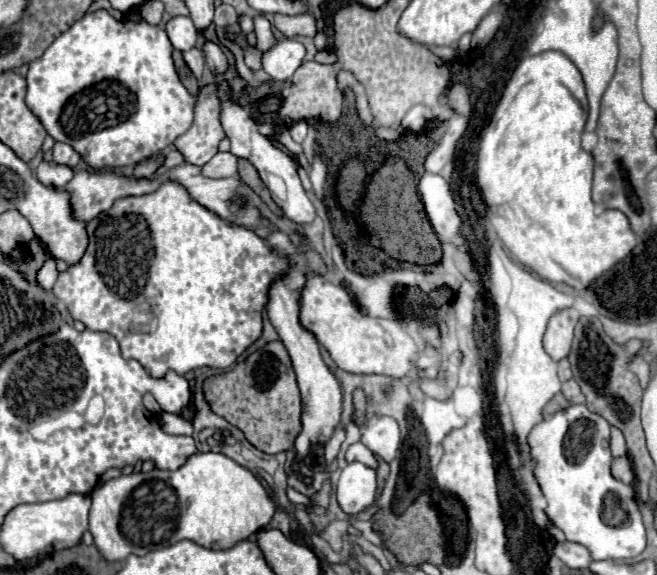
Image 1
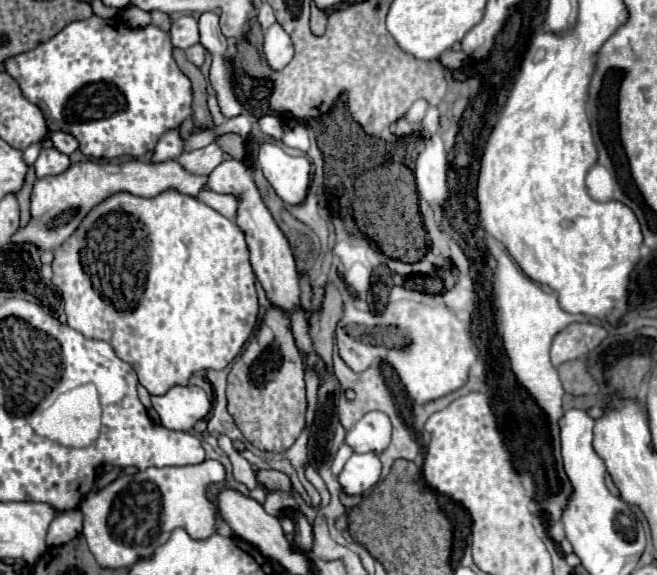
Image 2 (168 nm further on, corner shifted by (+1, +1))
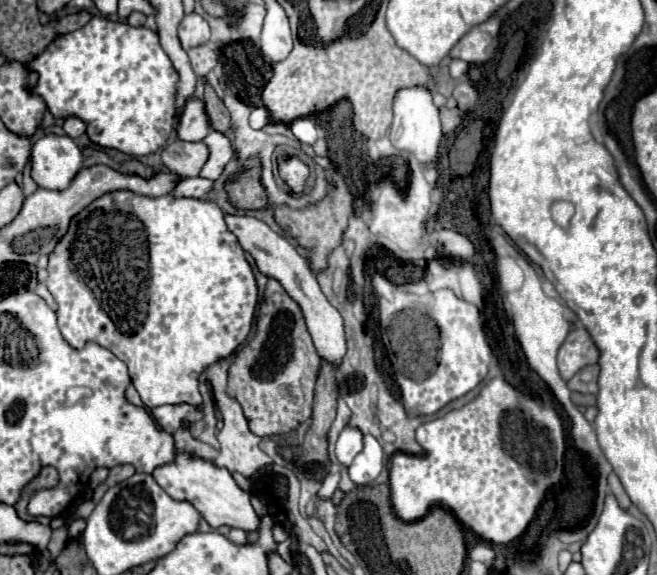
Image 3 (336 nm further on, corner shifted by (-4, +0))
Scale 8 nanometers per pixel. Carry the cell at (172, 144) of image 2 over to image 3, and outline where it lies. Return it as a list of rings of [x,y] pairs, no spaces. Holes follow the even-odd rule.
[[[192,98],[178,122],[178,138],[188,140],[188,142],[200,142],[210,130],[210,120],[204,108],[204,100]]]

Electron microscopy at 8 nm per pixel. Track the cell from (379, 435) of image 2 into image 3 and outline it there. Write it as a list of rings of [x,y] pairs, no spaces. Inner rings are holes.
[[[346,426],[336,442],[336,458],[342,466],[348,466],[354,456],[362,450],[362,432],[358,428]]]

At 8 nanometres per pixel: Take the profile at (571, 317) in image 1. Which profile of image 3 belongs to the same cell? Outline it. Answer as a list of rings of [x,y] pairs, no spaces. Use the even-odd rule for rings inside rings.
[[[582,326],[572,328],[562,348],[558,350],[558,370],[562,378],[570,380],[578,370],[596,362],[598,362],[598,350],[586,328]]]

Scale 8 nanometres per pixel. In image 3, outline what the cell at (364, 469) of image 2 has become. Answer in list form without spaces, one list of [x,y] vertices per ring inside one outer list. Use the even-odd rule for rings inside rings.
[[[366,434],[364,436],[364,448],[362,448],[362,452],[354,458],[352,466],[348,468],[352,482],[358,484],[358,486],[372,484],[376,480],[376,476],[380,474],[382,466],[384,466],[382,446],[378,444],[378,440],[374,436]]]

